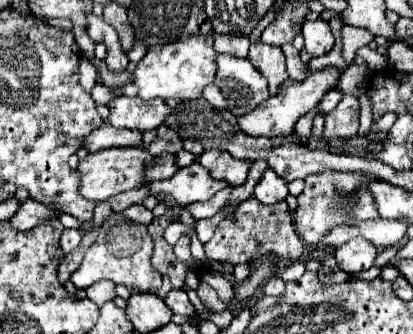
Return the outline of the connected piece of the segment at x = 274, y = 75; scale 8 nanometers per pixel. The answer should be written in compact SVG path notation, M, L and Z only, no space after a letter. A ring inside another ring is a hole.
M264 42L252 44L250 48L250 62L268 78L270 94L278 94L280 86L288 80L284 52L278 46L268 46Z

